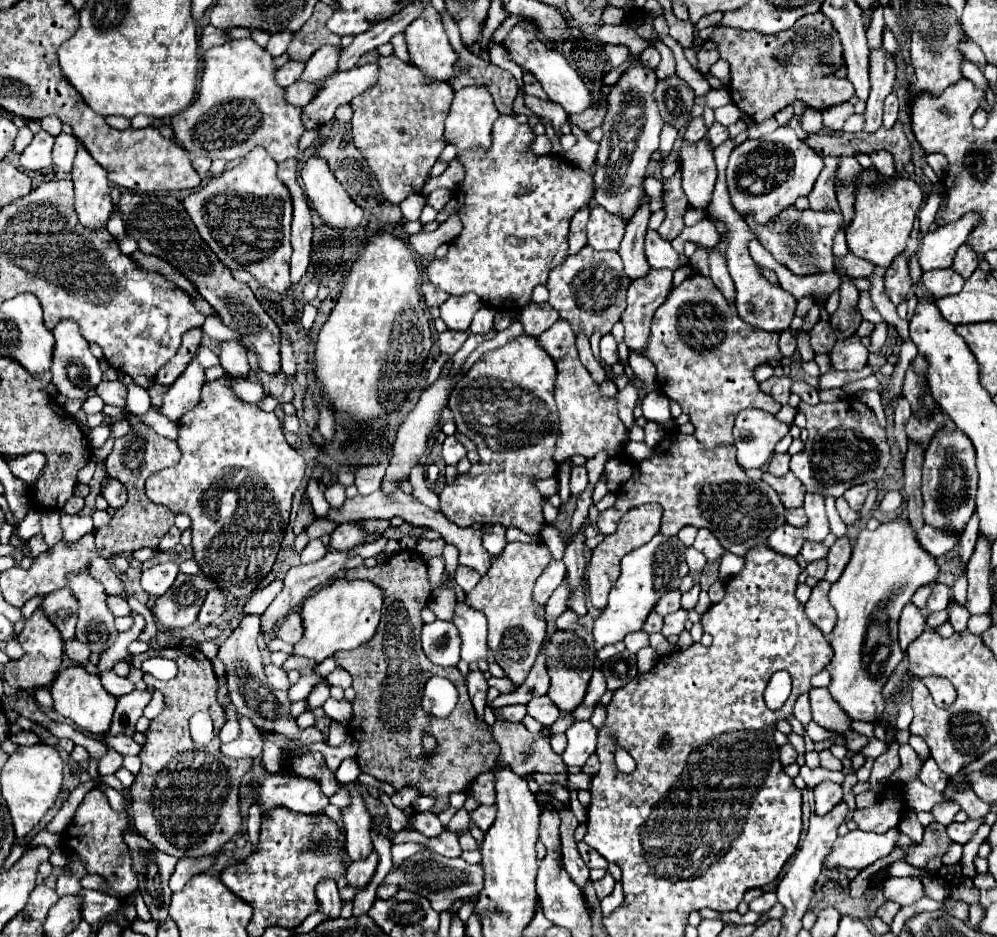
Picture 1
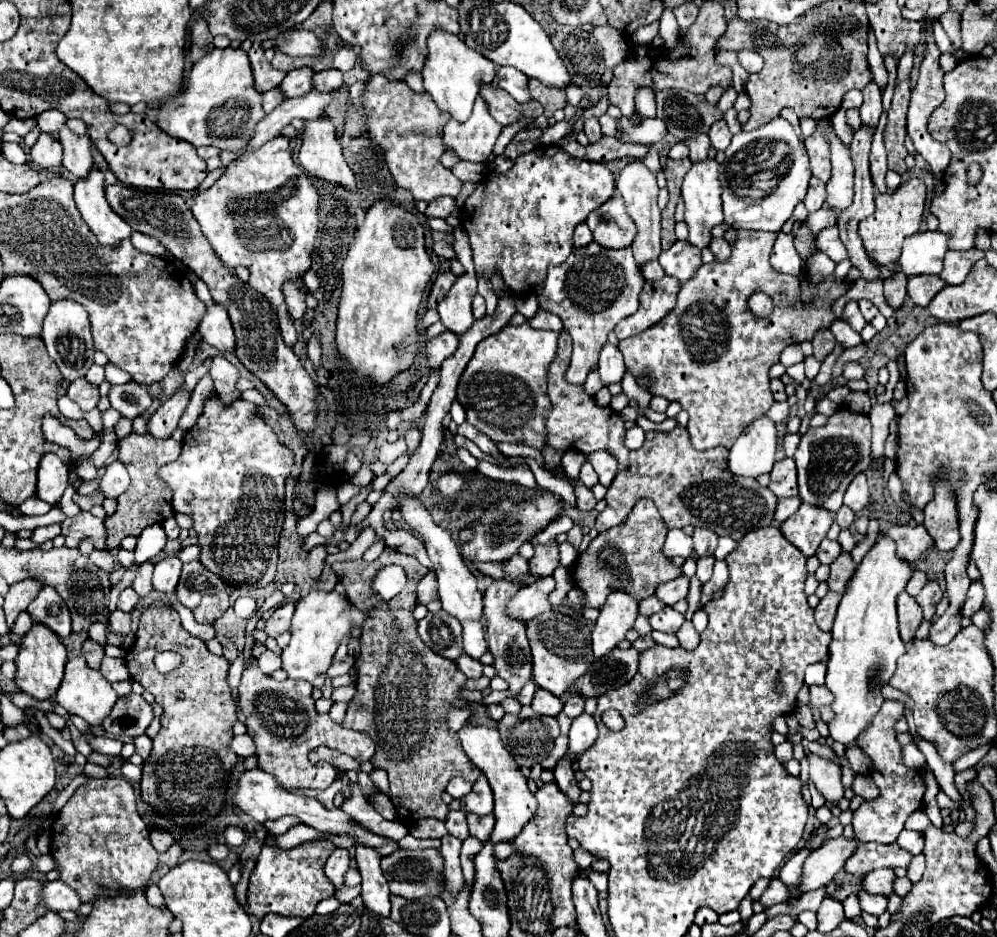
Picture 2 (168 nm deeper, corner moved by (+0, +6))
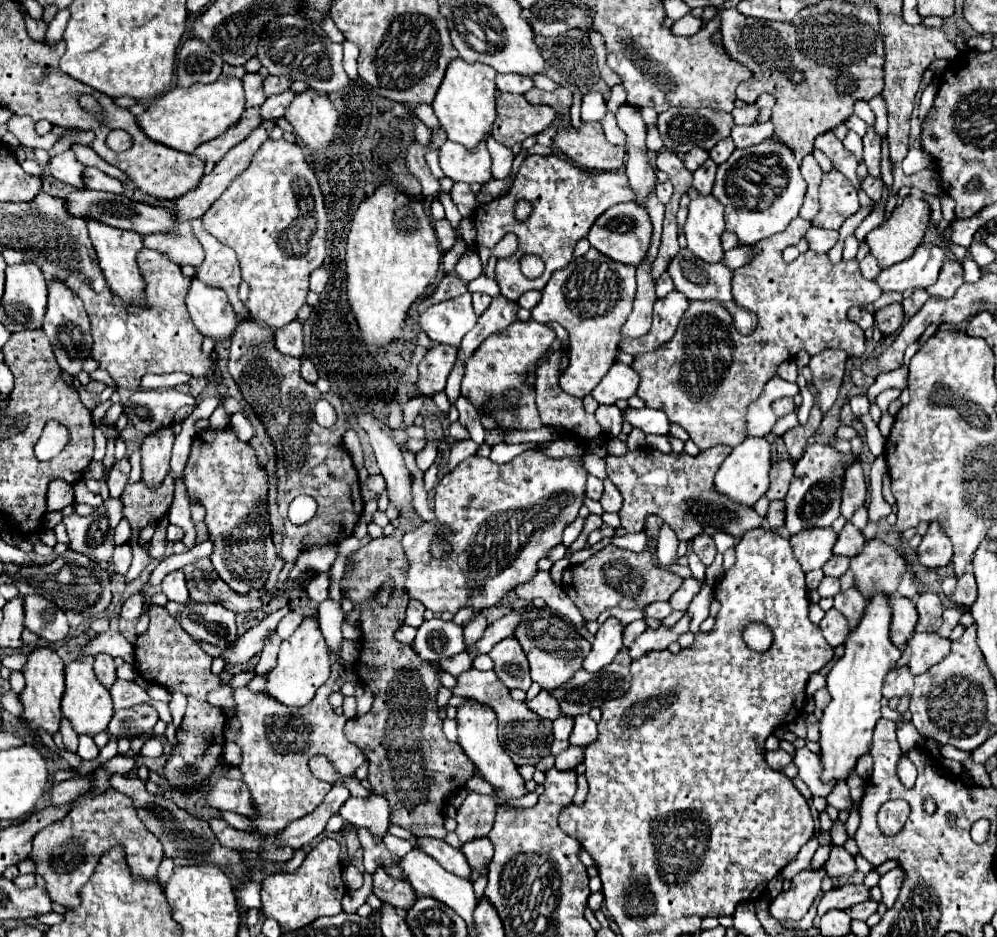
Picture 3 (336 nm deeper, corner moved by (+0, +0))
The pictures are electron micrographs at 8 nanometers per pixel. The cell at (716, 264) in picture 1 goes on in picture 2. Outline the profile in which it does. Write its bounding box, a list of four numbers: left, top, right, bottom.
[710,238,730,260]

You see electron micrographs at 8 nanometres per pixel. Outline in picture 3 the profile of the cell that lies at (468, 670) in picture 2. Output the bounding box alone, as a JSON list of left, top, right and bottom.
[440,652,472,678]

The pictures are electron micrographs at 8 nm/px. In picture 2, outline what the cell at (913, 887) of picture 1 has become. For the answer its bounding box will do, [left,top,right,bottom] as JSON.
[860,868,896,896]

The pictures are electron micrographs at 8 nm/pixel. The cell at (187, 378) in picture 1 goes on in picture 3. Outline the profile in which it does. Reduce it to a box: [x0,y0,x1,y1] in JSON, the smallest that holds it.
[142,428,174,486]

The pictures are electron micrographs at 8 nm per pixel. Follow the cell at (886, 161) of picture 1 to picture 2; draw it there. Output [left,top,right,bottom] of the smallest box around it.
[870,112,887,192]

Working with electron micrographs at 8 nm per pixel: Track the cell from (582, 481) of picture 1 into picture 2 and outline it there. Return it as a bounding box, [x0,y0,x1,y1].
[580,462,598,488]

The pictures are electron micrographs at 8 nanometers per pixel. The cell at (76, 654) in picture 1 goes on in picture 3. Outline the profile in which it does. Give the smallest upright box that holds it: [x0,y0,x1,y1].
[94,654,116,688]

